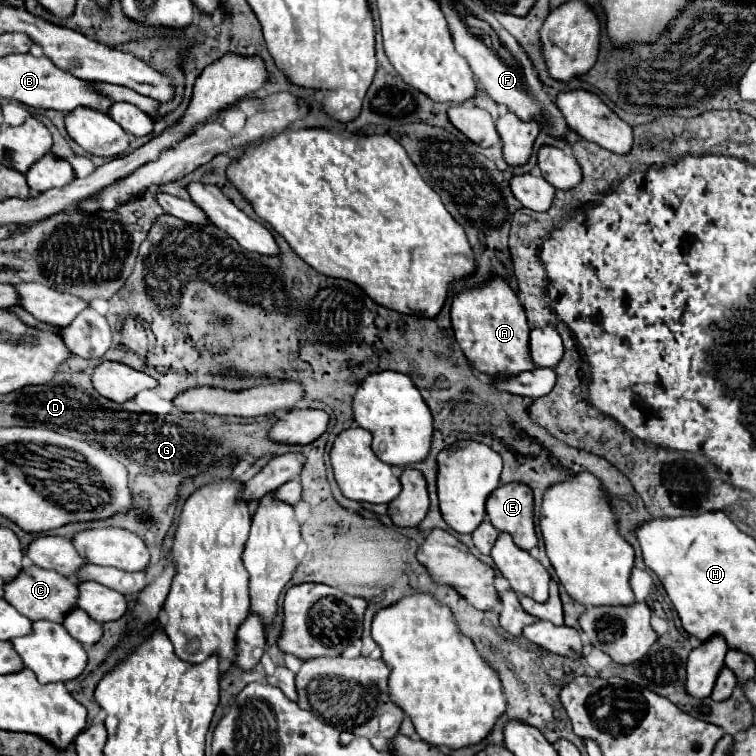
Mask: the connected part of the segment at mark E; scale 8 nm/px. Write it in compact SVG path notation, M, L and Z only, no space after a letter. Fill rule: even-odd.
M519 482L499 486L487 498L487 516L499 532L511 534L519 548L531 550L537 546L533 492L529 486Z

